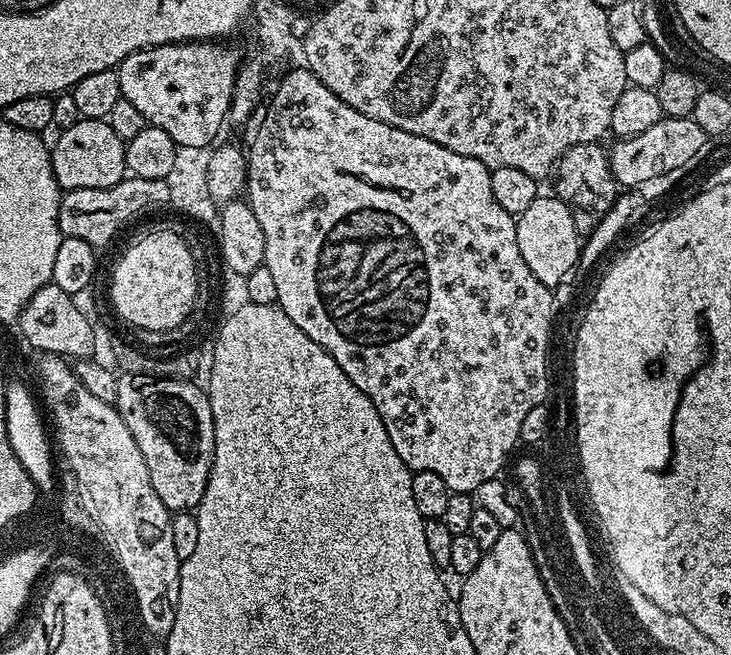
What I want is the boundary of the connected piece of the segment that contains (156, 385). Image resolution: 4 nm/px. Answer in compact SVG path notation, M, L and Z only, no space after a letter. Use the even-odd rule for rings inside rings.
M131 374L118 379L116 409L122 422L130 426L130 434L134 434L138 450L142 450L142 458L146 458L146 470L150 470L154 491L171 513L199 506L214 458L214 418L208 393L194 385L187 380L154 380L150 376Z

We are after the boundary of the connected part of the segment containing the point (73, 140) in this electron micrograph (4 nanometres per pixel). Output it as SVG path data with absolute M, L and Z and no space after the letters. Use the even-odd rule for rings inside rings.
M81 120L59 133L56 145L51 145L52 169L61 189L109 188L125 179L126 141L118 138L107 120Z

